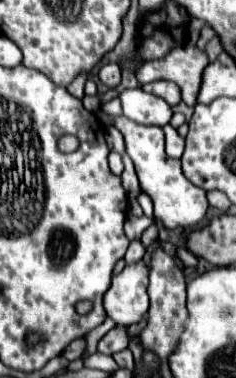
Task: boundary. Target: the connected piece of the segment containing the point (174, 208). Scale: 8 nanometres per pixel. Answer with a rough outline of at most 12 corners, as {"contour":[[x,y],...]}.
{"contour":[[123,116],[125,138],[141,190],[165,228],[203,222],[205,190],[167,160],[163,130]]}

